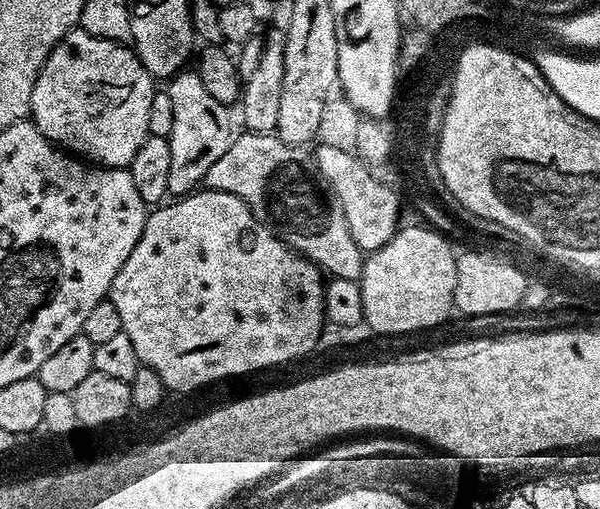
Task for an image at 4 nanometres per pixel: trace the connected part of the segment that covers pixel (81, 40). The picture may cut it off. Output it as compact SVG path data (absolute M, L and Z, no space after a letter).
M73 29L52 49L49 57L43 63L43 67L39 70L39 76L33 85L29 115L35 124L35 128L50 143L54 143L56 147L70 153L72 156L78 157L83 161L90 161L92 164L100 167L126 168L133 161L137 149L141 149L141 145L147 140L149 134L149 105L153 105L153 97L155 96L156 90L156 80L145 69L145 65L141 65L138 55L135 54L130 46L122 43L114 43L113 41L105 41L101 37L93 37L88 31L82 29Z

